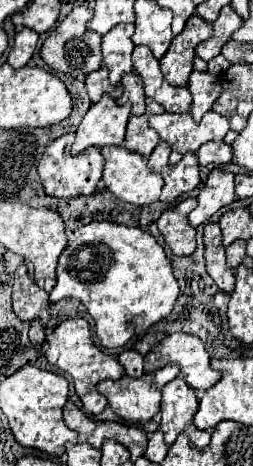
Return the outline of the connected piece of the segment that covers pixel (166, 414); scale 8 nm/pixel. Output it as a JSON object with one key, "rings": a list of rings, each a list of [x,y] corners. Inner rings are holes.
{"rings":[[[175,378],[163,386],[161,400],[161,430],[165,434],[165,444],[171,446],[179,434],[189,436],[193,448],[203,448],[209,444],[209,432],[197,430],[193,426],[193,416],[199,408],[195,392],[187,386],[183,378]]]}

